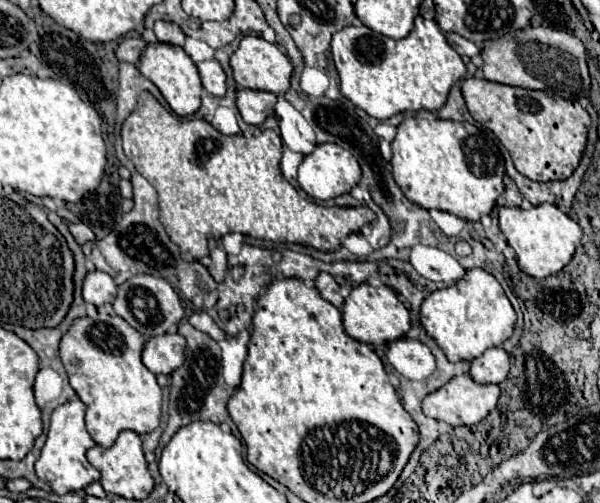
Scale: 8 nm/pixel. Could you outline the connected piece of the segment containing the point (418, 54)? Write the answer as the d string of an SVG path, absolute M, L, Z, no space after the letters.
M423 16L415 18L413 30L401 40L387 38L367 26L347 26L333 34L331 54L341 76L341 94L379 120L405 110L439 110L447 102L451 86L467 72L439 24Z

